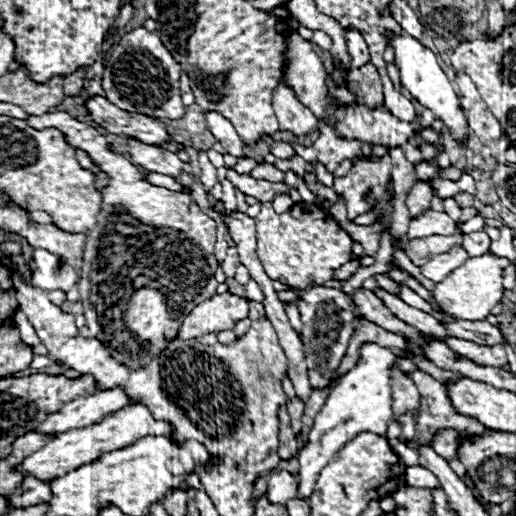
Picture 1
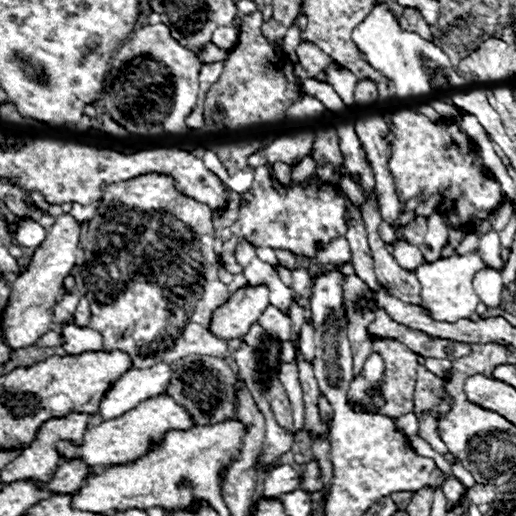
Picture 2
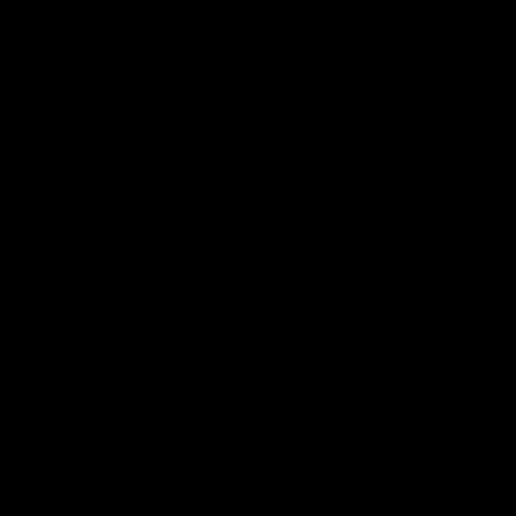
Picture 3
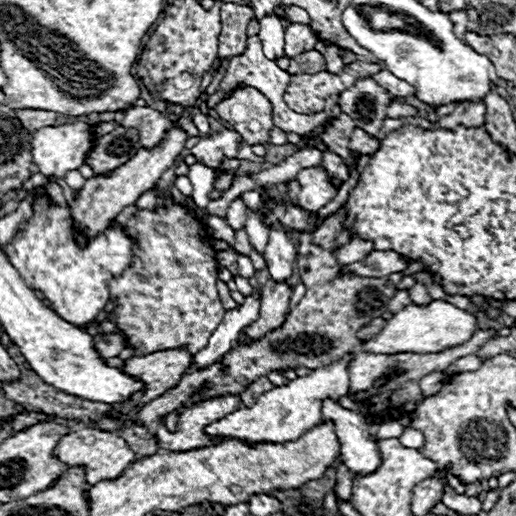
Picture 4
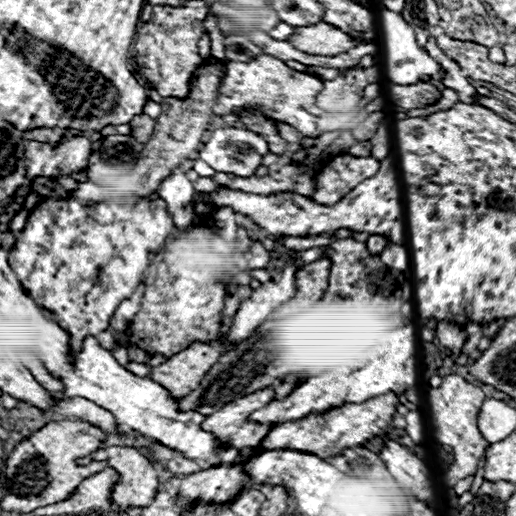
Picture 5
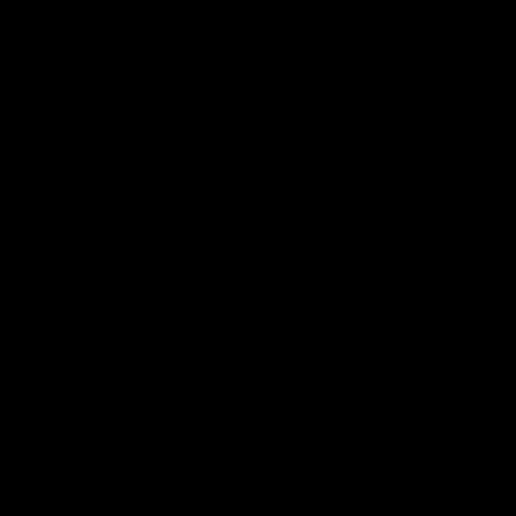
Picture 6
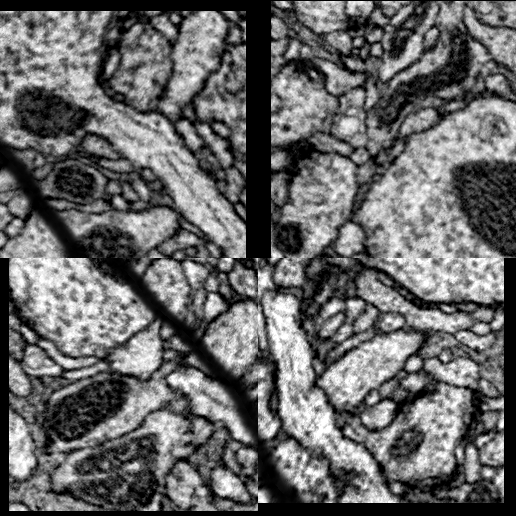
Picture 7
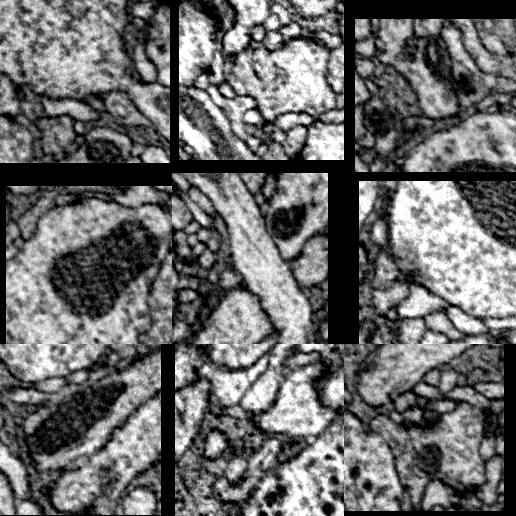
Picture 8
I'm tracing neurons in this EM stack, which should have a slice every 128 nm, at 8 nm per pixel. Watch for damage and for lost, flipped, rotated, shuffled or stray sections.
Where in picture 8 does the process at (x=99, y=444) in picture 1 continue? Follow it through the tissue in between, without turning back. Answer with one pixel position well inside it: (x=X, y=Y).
(x=299, y=412)

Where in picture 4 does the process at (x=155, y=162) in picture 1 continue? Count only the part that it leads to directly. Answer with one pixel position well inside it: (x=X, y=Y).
(x=117, y=147)

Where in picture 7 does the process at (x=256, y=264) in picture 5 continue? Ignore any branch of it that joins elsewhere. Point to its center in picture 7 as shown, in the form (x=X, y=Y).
(x=225, y=264)

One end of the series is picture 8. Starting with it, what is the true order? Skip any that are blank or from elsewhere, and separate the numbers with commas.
8, 7, 5, 4, 2, 1

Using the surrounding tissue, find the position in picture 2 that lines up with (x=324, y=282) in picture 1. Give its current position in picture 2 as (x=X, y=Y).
(x=333, y=259)

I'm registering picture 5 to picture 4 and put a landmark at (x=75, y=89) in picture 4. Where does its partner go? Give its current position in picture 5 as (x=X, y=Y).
(x=72, y=99)

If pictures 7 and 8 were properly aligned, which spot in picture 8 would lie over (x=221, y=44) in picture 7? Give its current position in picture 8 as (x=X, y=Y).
(x=251, y=32)

